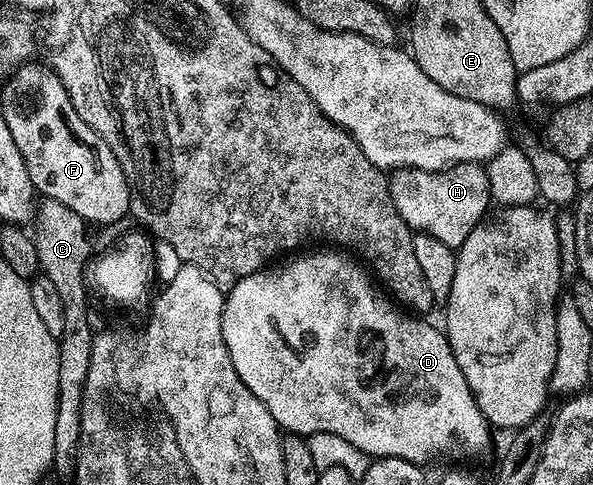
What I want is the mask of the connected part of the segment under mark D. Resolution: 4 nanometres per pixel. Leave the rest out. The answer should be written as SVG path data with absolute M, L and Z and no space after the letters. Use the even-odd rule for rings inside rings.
M306 250L298 254L303 254L303 256L295 255L290 258L295 258L295 260L288 261L279 272L274 269L274 266L267 266L259 272L248 274L228 289L222 305L222 337L228 346L232 366L236 370L236 374L240 374L240 382L244 382L244 386L248 386L248 390L252 390L252 394L256 394L256 398L260 398L260 402L264 402L268 414L272 414L272 418L278 423L279 429L295 436L304 437L317 432L336 434L340 438L344 438L344 442L352 442L352 446L356 446L356 450L360 450L365 456L371 458L380 456L404 458L408 462L419 466L426 466L429 460L438 460L441 456L480 455L490 444L492 426L484 418L480 406L476 406L476 398L464 378L464 370L460 370L460 366L452 354L452 346L448 342L445 331L439 325L437 328L436 325L429 324L426 318L419 318L417 315L399 307L375 283L371 273L369 271L366 273L361 268L363 265L357 259L347 255L345 251L310 251L314 250Z

